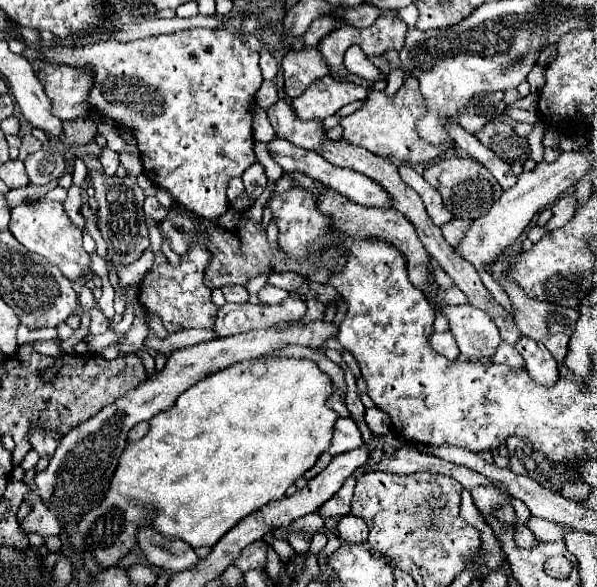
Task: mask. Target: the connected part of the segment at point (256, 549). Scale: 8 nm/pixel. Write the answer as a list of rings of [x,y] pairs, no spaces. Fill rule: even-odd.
[[[255,541],[251,545],[247,545],[241,555],[237,557],[235,565],[241,569],[241,571],[249,571],[249,569],[263,569],[265,567],[265,551],[267,551],[267,545],[263,545],[261,541]]]

